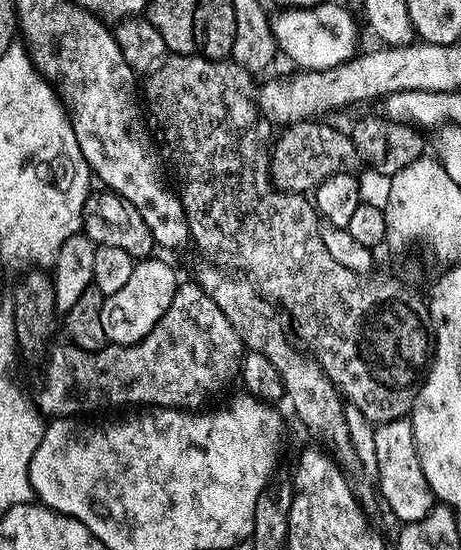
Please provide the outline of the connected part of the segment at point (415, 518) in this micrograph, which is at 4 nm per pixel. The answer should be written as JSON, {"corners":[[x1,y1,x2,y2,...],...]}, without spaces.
{"corners":[[410,419,390,420,375,429,377,442,377,481,379,492,387,508,399,519,400,525,421,522,436,507,435,495,429,482,425,482,425,470,421,470,421,458,417,458,417,446,413,438]]}

